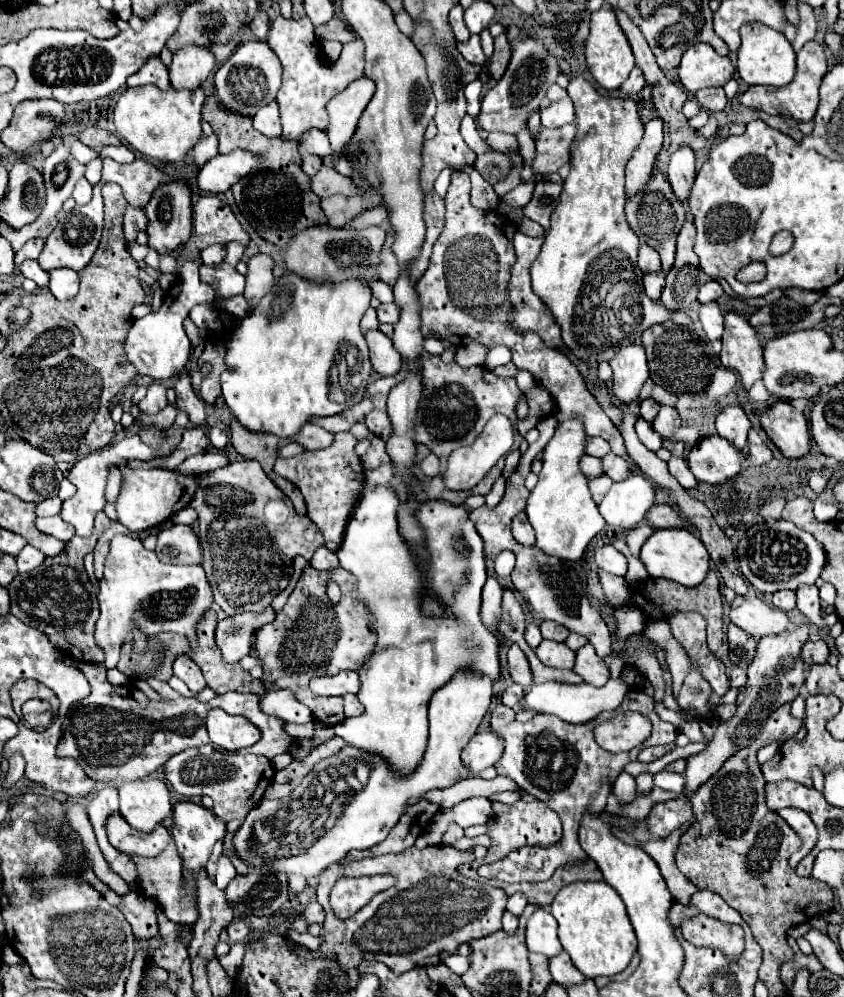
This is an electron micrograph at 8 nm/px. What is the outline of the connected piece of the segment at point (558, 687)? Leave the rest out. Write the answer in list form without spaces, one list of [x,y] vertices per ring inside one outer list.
[[[624,666],[622,674],[614,680],[610,678],[606,682],[606,686],[596,688],[590,684],[578,684],[578,686],[568,686],[568,684],[560,684],[560,682],[544,682],[544,684],[536,684],[530,686],[530,690],[526,692],[526,704],[530,710],[538,710],[544,714],[554,714],[558,718],[562,718],[564,722],[572,722],[572,724],[586,724],[594,718],[598,718],[602,712],[614,712],[624,696],[628,694],[628,690],[632,686],[638,686],[638,672],[634,666]]]

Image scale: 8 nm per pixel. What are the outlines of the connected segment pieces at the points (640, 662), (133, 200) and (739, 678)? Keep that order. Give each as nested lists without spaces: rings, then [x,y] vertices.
[[[640,634],[640,636],[630,640],[630,648],[634,650],[634,666],[638,668],[638,672],[644,672],[644,676],[648,678],[648,682],[654,688],[654,702],[662,702],[666,684],[664,684],[664,678],[662,678],[660,664],[654,658],[654,652],[650,648],[650,640]]]
[[[104,158],[102,180],[94,186],[94,204],[96,204],[96,200],[100,200],[102,184],[116,182],[122,186],[128,204],[144,208],[148,204],[148,200],[152,198],[154,190],[170,180],[172,180],[170,174],[158,170],[148,160],[134,160],[130,164],[118,164],[110,158]]]
[[[734,666],[728,673],[730,679],[730,687],[732,688],[740,688],[744,686],[747,682],[747,676],[743,668],[739,666]]]

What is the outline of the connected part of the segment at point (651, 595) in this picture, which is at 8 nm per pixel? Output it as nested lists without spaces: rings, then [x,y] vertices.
[[[710,570],[706,580],[696,588],[684,588],[682,584],[676,584],[676,582],[664,580],[664,578],[658,578],[658,580],[646,578],[646,580],[630,584],[628,590],[630,590],[632,606],[642,610],[648,620],[666,620],[674,612],[682,612],[682,610],[700,612],[708,622],[708,648],[712,652],[716,652],[718,646],[722,644],[722,636],[724,636],[724,632],[722,632],[722,610],[724,610],[724,606],[722,606],[722,596],[720,596],[720,580],[718,580],[714,570]]]

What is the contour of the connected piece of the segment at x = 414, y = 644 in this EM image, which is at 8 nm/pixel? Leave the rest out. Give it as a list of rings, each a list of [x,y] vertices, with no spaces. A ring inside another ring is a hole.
[[[364,484],[362,498],[358,500],[352,518],[346,526],[342,546],[336,550],[340,566],[358,578],[358,594],[364,600],[364,604],[370,608],[378,632],[378,650],[368,658],[368,662],[364,662],[364,666],[358,672],[362,682],[358,694],[362,698],[362,704],[366,706],[366,712],[358,718],[344,718],[340,724],[336,724],[336,734],[344,738],[346,744],[384,758],[384,762],[390,766],[390,770],[396,776],[406,778],[420,766],[428,744],[426,712],[428,712],[430,694],[434,694],[436,688],[444,686],[444,682],[448,682],[448,678],[460,668],[486,672],[496,682],[500,678],[500,662],[498,662],[498,638],[480,620],[480,592],[486,582],[486,558],[484,558],[484,542],[476,532],[472,520],[468,518],[468,510],[464,506],[456,506],[440,500],[424,502],[418,508],[416,518],[420,520],[426,532],[426,544],[432,558],[428,574],[420,574],[416,556],[410,554],[408,544],[404,544],[398,532],[398,520],[396,520],[398,506],[400,500],[396,498],[392,488],[372,490],[368,484]],[[426,580],[444,600],[448,610],[454,610],[456,618],[434,620],[422,616],[420,592],[428,584]]]

